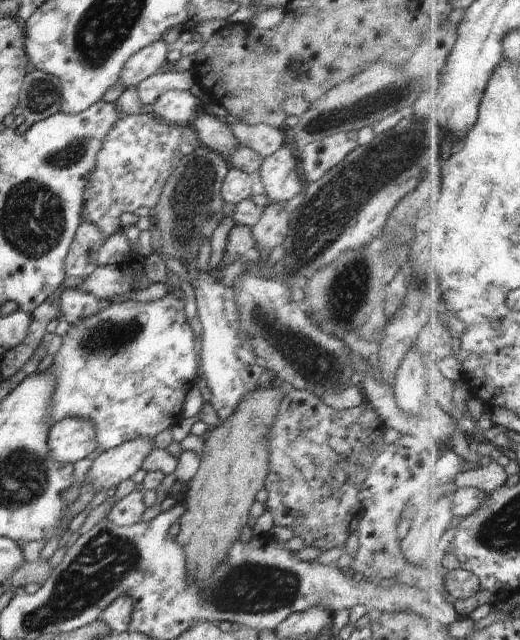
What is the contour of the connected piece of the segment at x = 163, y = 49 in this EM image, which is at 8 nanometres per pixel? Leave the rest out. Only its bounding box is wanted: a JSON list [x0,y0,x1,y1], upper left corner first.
[119,40,170,89]

